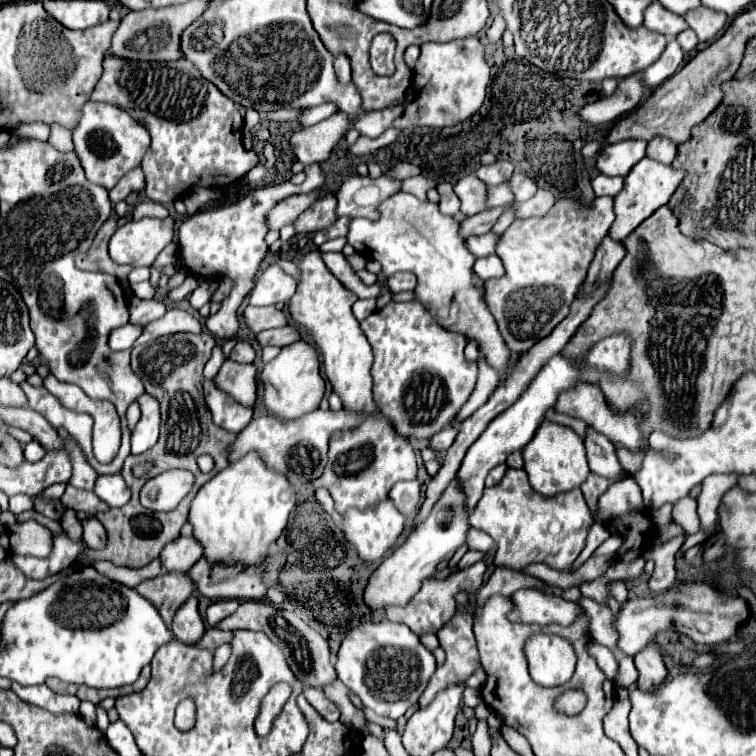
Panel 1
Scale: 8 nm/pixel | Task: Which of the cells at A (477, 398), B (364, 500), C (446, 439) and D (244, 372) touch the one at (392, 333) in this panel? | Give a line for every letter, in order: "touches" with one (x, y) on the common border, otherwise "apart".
A: touches (473, 390)
B: touches (395, 428)
C: touches (439, 430)
D: apart

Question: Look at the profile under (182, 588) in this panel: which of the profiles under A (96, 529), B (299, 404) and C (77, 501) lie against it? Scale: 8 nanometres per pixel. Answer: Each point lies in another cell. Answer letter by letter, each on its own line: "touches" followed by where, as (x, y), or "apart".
A: apart
B: apart
C: apart

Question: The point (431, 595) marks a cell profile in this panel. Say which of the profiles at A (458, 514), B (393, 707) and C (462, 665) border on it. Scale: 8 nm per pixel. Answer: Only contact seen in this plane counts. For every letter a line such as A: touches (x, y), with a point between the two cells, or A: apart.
A: touches (411, 598)
B: touches (402, 623)
C: touches (448, 621)

